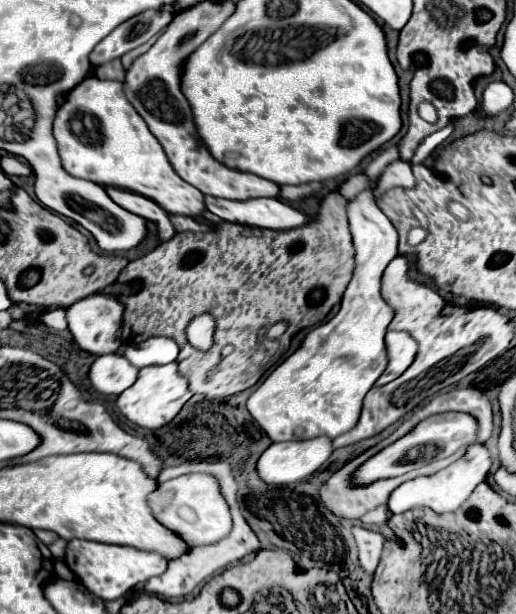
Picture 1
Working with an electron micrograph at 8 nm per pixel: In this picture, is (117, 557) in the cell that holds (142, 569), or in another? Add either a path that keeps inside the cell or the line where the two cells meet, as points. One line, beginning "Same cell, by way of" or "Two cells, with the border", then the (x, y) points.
Same cell, by way of (130, 563)

